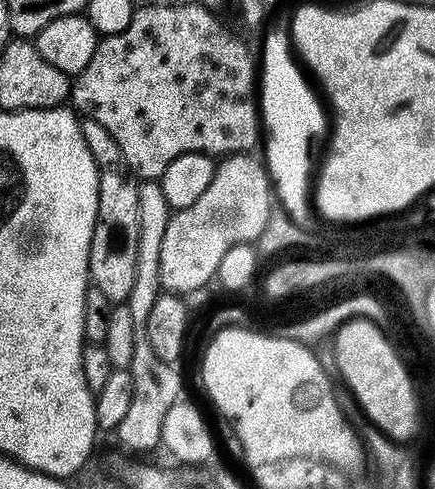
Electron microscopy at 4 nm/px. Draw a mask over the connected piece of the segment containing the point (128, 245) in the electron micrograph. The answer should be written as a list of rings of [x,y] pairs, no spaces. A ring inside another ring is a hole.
[[[85,117],[81,119],[81,132],[87,141],[87,149],[91,149],[91,153],[97,162],[97,172],[99,173],[99,209],[97,210],[97,224],[95,225],[95,233],[91,237],[91,249],[89,250],[89,277],[92,286],[99,292],[103,293],[103,297],[109,299],[110,304],[124,304],[129,298],[131,289],[135,289],[135,273],[137,272],[137,262],[139,261],[139,229],[141,222],[139,221],[139,193],[137,192],[138,184],[135,182],[134,176],[128,167],[125,166],[121,158],[121,150],[119,145],[115,145],[115,137],[111,137],[111,133],[107,133],[107,129],[103,129],[103,125],[99,125],[99,121]]]

